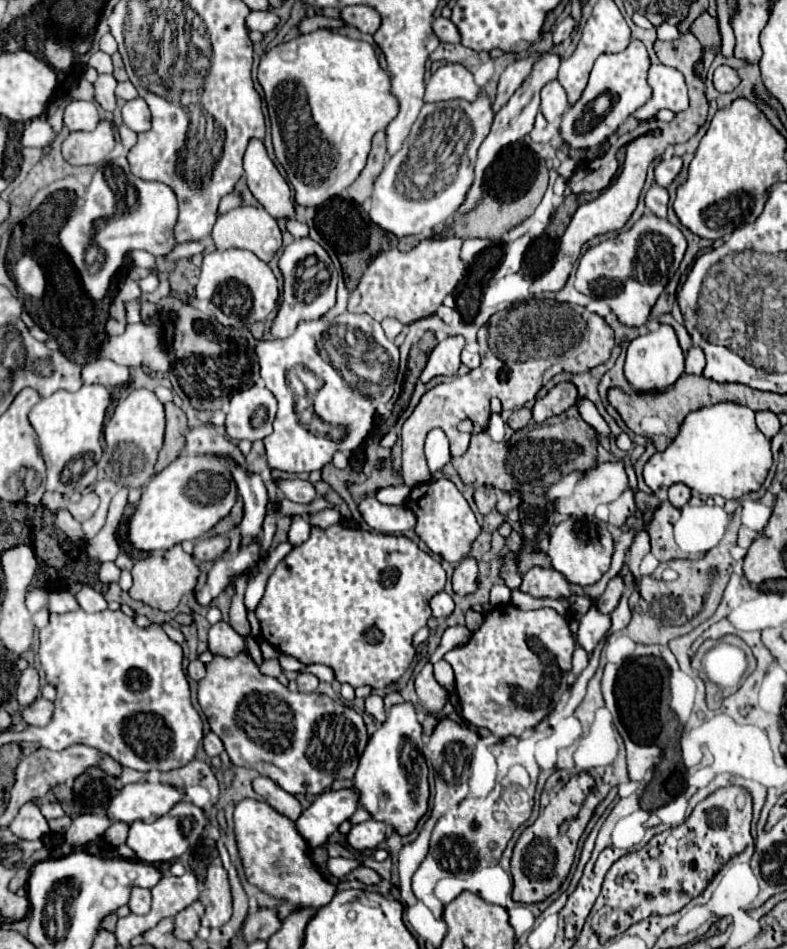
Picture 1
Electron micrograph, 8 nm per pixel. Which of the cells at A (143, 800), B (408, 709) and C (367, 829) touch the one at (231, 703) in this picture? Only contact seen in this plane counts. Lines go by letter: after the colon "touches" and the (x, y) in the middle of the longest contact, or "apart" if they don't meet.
A: apart
B: touches (360, 757)
C: apart

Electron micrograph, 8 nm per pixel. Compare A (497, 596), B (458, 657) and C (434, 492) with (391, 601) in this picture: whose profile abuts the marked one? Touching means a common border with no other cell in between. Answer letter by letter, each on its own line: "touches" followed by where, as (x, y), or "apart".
A: apart
B: apart
C: touches (434, 555)

